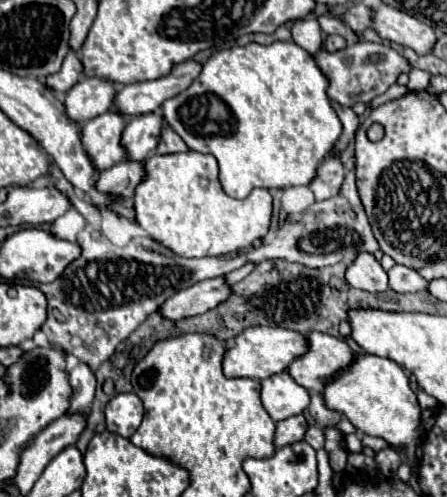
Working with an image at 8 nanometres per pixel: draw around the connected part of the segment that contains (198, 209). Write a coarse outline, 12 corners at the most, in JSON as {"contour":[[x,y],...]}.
{"contour":[[212,154],[144,160],[134,220],[178,256],[248,248],[272,196],[230,198]]}

